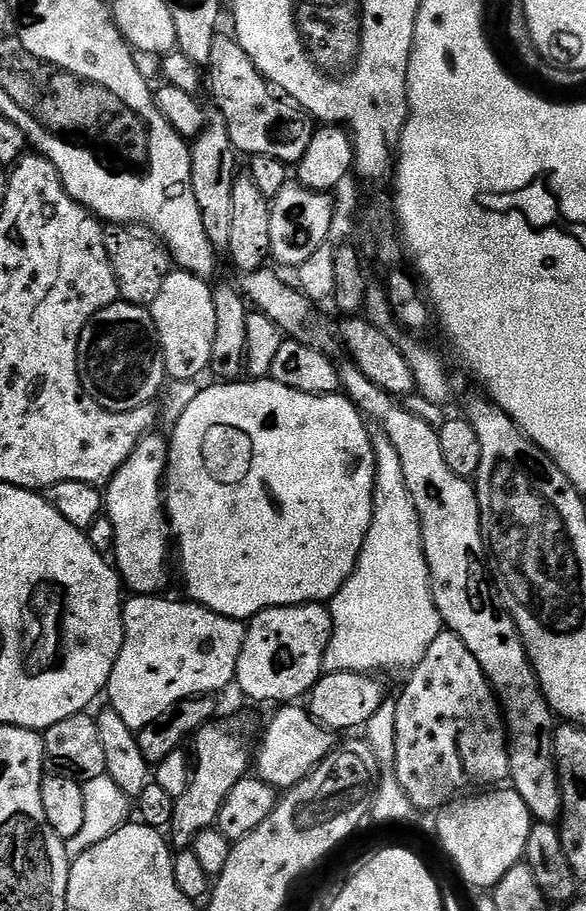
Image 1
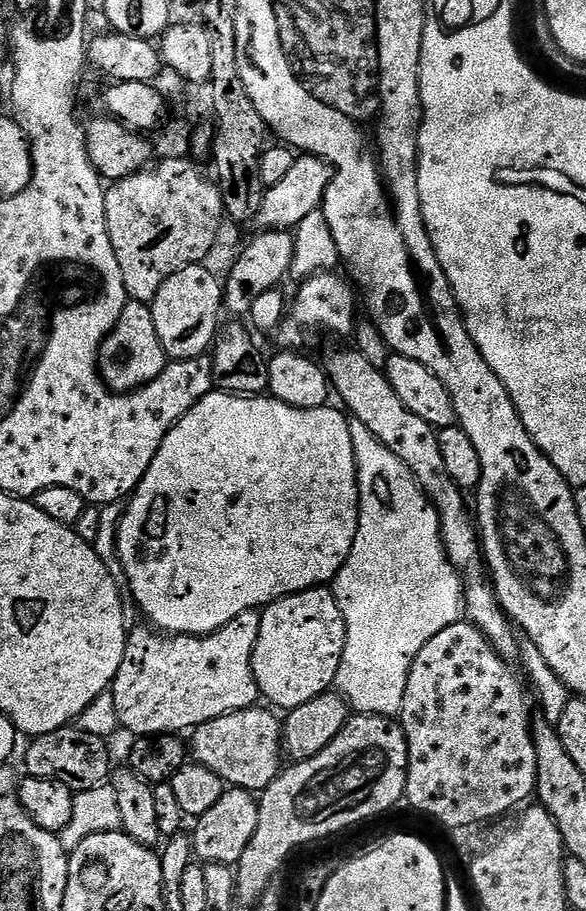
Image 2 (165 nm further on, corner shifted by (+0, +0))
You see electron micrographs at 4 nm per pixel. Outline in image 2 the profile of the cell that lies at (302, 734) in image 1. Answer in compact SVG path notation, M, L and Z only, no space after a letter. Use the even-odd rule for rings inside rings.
M260 707L243 708L200 724L190 739L190 756L195 763L214 770L225 785L244 788L253 794L263 792L282 771L281 717L267 707Z

